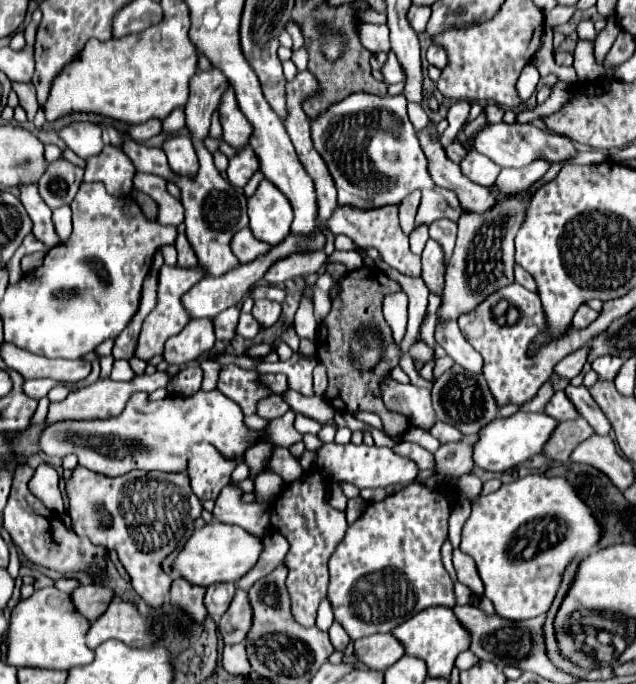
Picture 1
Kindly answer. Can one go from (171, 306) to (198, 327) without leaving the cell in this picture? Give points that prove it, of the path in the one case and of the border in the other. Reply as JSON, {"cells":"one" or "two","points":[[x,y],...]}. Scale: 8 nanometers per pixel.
{"cells":"two","points":[[162,354],[167,340],[179,334],[192,318]]}

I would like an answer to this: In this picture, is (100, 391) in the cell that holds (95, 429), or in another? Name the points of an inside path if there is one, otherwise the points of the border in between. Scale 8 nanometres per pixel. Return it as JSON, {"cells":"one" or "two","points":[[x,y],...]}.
{"cells":"two","points":[[46,424],[59,423],[61,420],[109,419],[123,412],[128,401],[136,393],[148,395]]}

